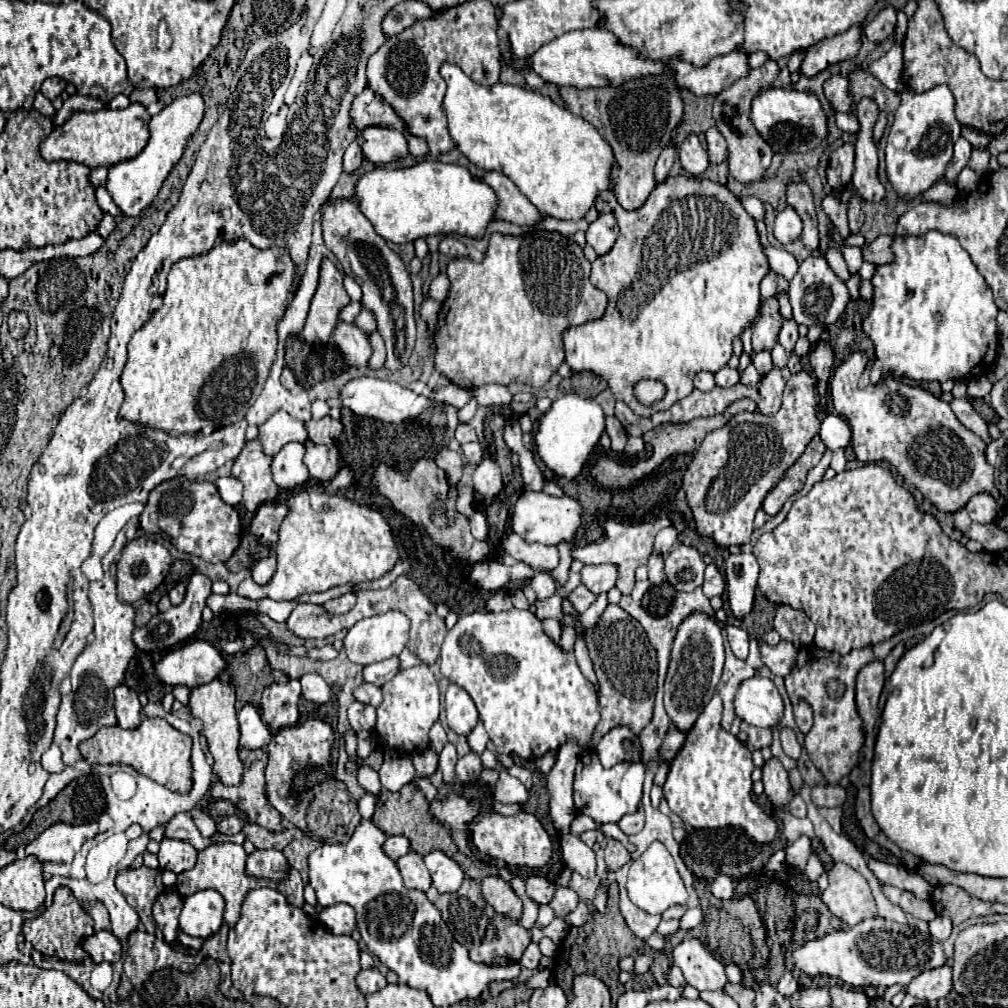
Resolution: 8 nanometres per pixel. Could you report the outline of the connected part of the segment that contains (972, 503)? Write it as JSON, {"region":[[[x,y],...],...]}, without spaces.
{"region":[[[977,494],[967,502],[965,510],[969,512],[973,522],[989,524],[989,522],[995,522],[999,514],[999,504],[991,494]]]}

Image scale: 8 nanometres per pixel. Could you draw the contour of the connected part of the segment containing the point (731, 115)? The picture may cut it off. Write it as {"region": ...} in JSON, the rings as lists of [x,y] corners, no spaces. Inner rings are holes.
{"region":[[[769,60],[765,66],[751,70],[747,78],[741,78],[739,82],[735,82],[731,88],[727,88],[725,92],[721,92],[715,100],[713,100],[713,120],[717,130],[723,134],[727,146],[729,146],[729,154],[727,154],[727,164],[729,164],[729,174],[741,182],[755,182],[761,180],[765,170],[771,164],[771,156],[773,150],[771,146],[759,136],[757,128],[751,124],[749,118],[749,110],[751,110],[751,100],[755,96],[759,96],[761,90],[767,90],[773,80],[779,76],[779,68],[775,60]]]}

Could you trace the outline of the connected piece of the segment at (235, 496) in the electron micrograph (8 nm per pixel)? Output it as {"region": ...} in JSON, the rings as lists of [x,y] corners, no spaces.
{"region":[[[227,476],[227,478],[217,478],[215,480],[217,488],[219,488],[219,494],[221,498],[231,504],[231,506],[237,506],[241,502],[241,496],[243,496],[243,484],[233,478],[233,476]]]}

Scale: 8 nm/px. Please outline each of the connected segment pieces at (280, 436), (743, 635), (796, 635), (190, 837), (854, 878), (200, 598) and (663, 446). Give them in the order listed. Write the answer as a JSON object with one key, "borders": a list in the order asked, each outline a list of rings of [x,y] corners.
{"borders":[[[[275,412],[265,424],[259,426],[259,442],[267,456],[275,456],[287,442],[305,442],[305,426],[293,420],[287,412]]],[[[727,626],[727,640],[729,640],[729,646],[733,650],[733,654],[741,660],[747,658],[747,650],[749,650],[749,636],[743,628],[737,628],[737,626]]],[[[787,604],[779,606],[779,610],[777,610],[775,630],[779,632],[781,640],[789,640],[795,646],[807,646],[807,644],[811,644],[811,640],[815,636],[815,626],[805,616],[805,612],[793,610]]],[[[177,814],[173,820],[169,820],[167,830],[165,830],[167,838],[175,838],[175,840],[187,840],[191,846],[195,846],[197,850],[207,848],[207,844],[221,844],[221,842],[233,842],[231,836],[225,836],[223,832],[215,832],[211,838],[203,838],[201,832],[197,830],[191,814]]],[[[835,862],[827,876],[829,888],[821,894],[821,900],[833,916],[841,918],[847,926],[855,926],[879,914],[871,888],[857,870],[843,862]]],[[[201,572],[193,574],[189,578],[189,586],[187,586],[187,596],[183,600],[181,606],[177,608],[169,608],[165,614],[159,612],[157,616],[151,618],[151,622],[143,628],[135,628],[133,630],[133,644],[143,650],[143,652],[165,652],[169,650],[173,644],[179,644],[183,640],[187,640],[189,636],[195,634],[195,630],[199,628],[201,624],[201,612],[205,608],[205,600],[207,596],[211,594],[211,580],[207,576],[203,576]]],[[[727,410],[725,414],[717,414],[711,418],[697,418],[697,420],[683,422],[683,424],[665,424],[661,428],[651,430],[645,436],[645,440],[651,446],[655,446],[655,452],[653,452],[651,460],[647,460],[645,472],[655,470],[669,456],[695,452],[699,448],[699,444],[703,442],[705,434],[725,426],[731,420],[731,416],[733,416],[731,410]]]]}

